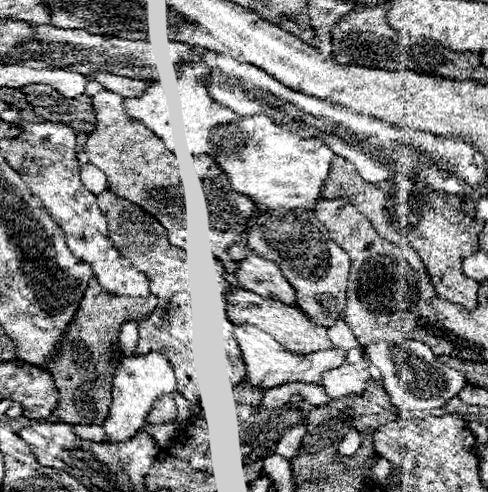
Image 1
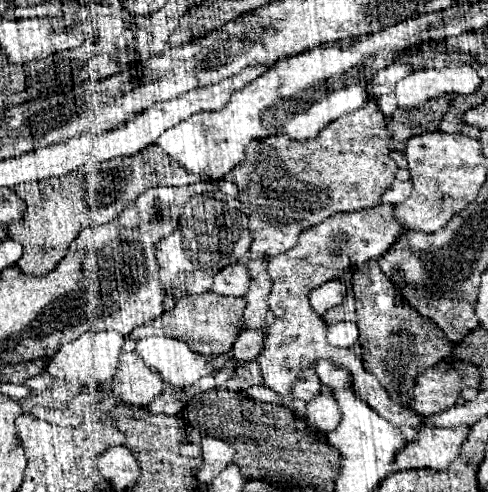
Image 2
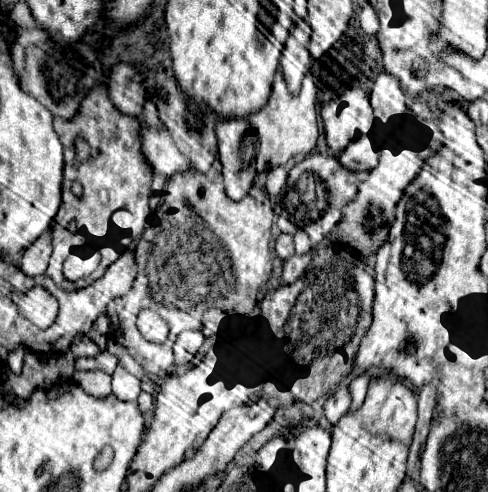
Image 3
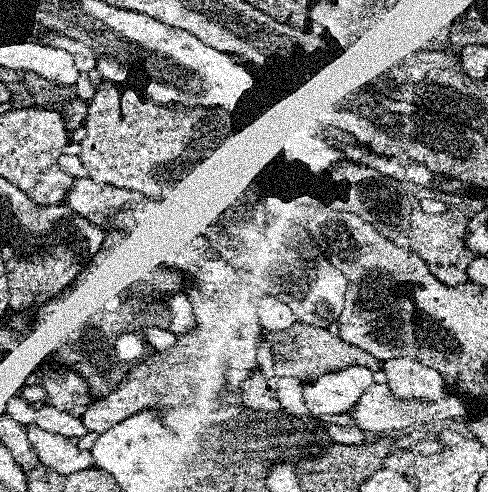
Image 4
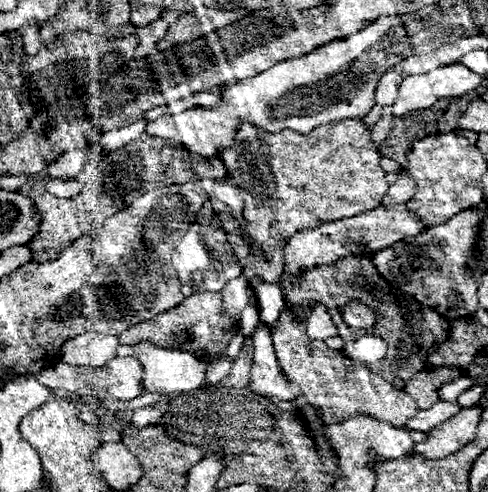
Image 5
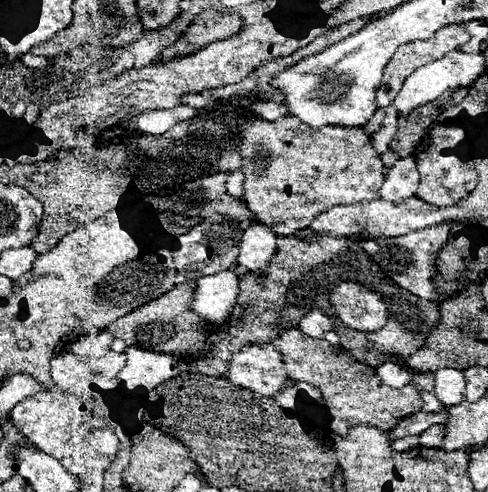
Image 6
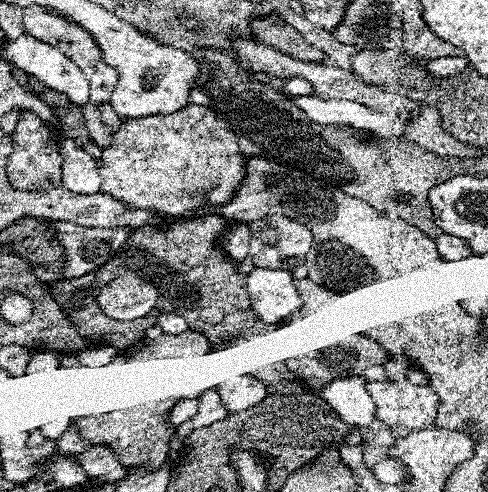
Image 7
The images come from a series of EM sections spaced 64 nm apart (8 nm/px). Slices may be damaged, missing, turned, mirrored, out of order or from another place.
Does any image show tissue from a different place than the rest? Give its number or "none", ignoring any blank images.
3

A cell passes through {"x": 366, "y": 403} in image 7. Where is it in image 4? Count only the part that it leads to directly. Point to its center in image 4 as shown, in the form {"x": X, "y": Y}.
{"x": 336, "y": 393}

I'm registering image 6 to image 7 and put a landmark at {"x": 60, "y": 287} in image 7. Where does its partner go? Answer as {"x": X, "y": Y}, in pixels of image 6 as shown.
{"x": 426, "y": 304}

